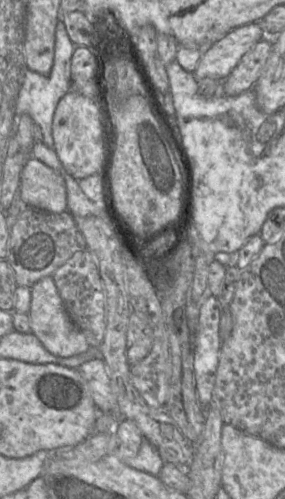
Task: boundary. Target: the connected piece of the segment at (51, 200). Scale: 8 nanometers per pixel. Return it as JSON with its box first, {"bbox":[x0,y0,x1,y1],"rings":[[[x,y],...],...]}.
{"bbox":[18,156,68,211],"rings":[[[33,156],[27,159],[21,171],[18,198],[25,207],[40,211],[68,211],[64,179]]]}

